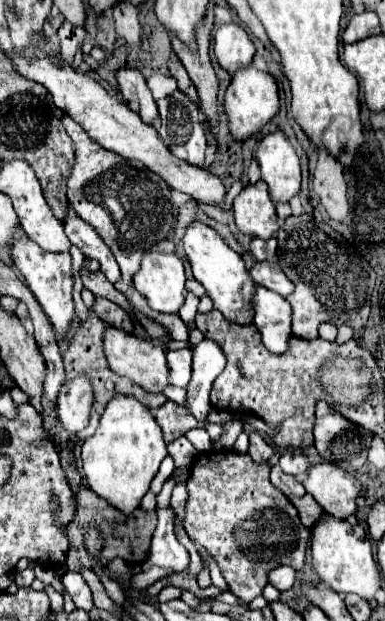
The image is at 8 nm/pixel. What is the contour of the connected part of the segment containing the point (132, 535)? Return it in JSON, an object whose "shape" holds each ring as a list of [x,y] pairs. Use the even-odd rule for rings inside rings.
{"shape":[[[88,485],[78,487],[76,503],[78,503],[76,517],[68,525],[68,543],[70,543],[70,549],[78,549],[78,555],[68,555],[68,559],[66,559],[68,571],[80,573],[82,567],[96,567],[96,565],[106,567],[114,557],[120,557],[128,565],[136,565],[136,563],[142,565],[148,559],[150,539],[152,539],[152,533],[154,533],[156,523],[158,523],[156,511],[144,511],[142,507],[138,507],[134,513],[126,515],[120,509],[116,509],[114,505],[110,505],[106,499],[98,497]],[[90,529],[98,529],[102,533],[102,539],[104,539],[104,545],[96,555],[90,553],[84,545],[84,533]]]}

